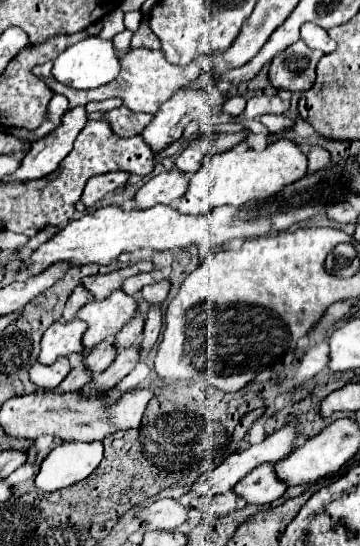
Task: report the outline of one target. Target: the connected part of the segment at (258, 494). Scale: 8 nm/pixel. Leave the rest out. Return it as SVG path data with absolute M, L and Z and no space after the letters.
M262 465L248 473L238 485L234 487L234 493L242 497L246 503L264 505L280 499L284 495L286 487L278 477L274 477L274 465Z

